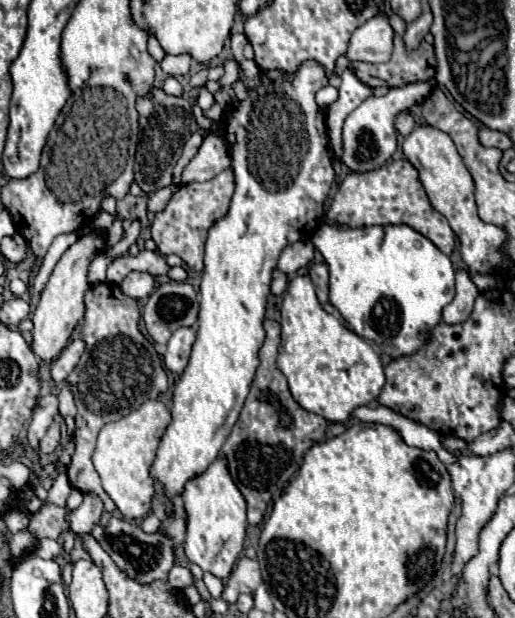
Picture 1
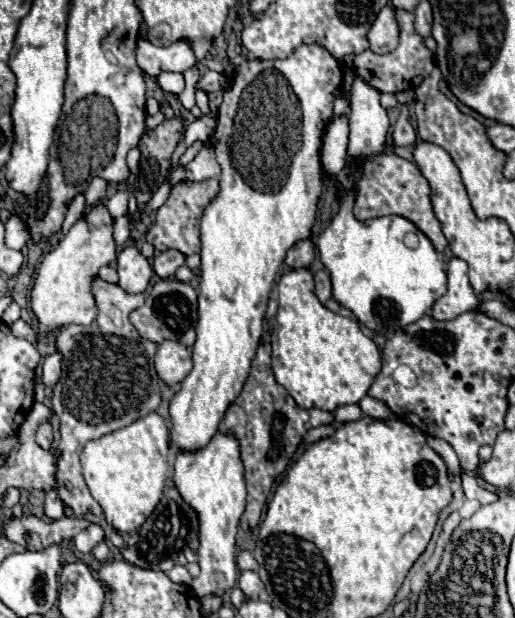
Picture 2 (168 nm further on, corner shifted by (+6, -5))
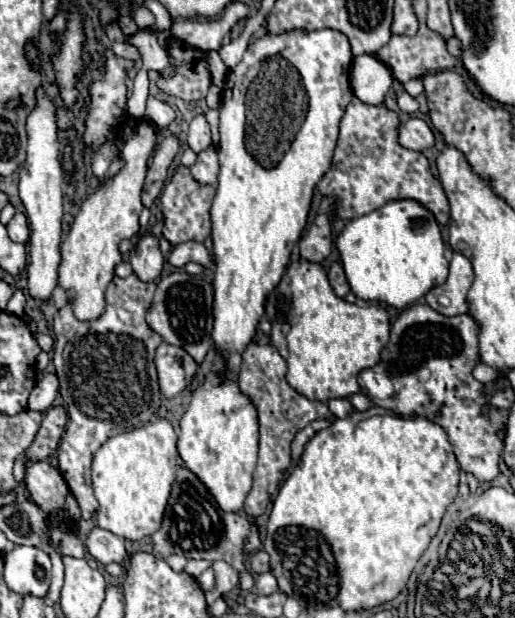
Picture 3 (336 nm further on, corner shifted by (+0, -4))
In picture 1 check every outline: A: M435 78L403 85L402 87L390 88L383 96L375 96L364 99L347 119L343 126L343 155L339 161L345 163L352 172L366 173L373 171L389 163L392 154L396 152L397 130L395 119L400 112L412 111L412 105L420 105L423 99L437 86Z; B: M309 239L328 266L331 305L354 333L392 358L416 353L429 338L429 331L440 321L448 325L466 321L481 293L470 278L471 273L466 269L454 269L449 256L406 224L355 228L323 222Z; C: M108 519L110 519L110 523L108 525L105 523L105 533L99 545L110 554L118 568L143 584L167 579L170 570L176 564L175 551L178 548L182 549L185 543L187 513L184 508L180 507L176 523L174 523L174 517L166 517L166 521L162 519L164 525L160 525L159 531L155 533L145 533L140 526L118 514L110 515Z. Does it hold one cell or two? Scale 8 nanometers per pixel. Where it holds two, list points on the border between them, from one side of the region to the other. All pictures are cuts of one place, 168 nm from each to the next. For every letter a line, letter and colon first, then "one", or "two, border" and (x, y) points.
A: one
B: two, border (455, 269), (454, 294), (451, 301), (441, 311), (441, 320)
C: one

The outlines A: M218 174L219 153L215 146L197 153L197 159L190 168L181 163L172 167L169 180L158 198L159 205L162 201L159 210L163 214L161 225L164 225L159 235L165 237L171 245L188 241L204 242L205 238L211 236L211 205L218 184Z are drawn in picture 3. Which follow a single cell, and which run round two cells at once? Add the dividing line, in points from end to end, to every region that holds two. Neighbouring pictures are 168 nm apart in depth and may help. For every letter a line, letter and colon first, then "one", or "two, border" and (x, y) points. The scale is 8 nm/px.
A: two, border (189, 168), (191, 175), (201, 184), (211, 184), (215, 187)

